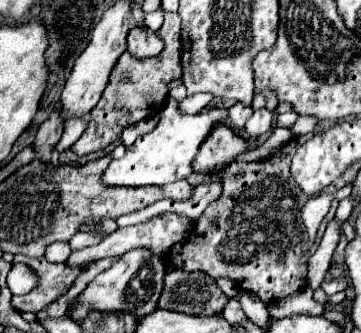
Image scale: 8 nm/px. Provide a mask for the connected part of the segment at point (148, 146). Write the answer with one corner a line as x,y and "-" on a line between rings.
168,99
160,111
160,121
152,133
146,133
128,147
128,153
122,159
116,159
108,165
102,175
106,185
166,185
192,175
192,159
200,149
200,143
210,135
216,123
228,119
226,107
210,107
196,115
182,113
176,99

